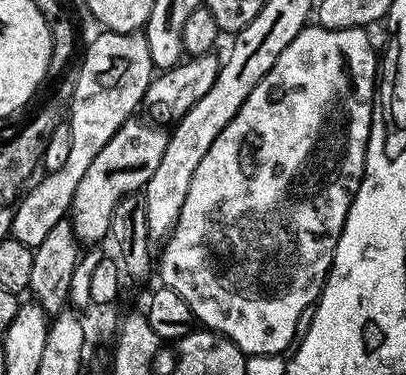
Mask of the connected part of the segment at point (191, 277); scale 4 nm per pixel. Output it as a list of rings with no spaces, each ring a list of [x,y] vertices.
[[[310,24],[307,25],[305,30],[301,30],[301,32],[298,33],[296,40],[292,40],[292,44],[288,44],[288,48],[284,48],[284,52],[280,52],[280,56],[276,60],[274,67],[263,76],[260,84],[256,84],[256,88],[252,88],[252,92],[248,96],[248,100],[244,100],[240,112],[236,112],[236,116],[227,124],[224,132],[220,132],[220,136],[216,136],[216,140],[212,140],[212,148],[208,148],[208,152],[205,154],[204,160],[200,160],[200,165],[196,168],[196,172],[192,172],[192,184],[188,184],[188,196],[184,196],[184,208],[180,210],[180,216],[176,220],[174,229],[170,231],[168,237],[165,239],[164,245],[166,245],[166,247],[163,248],[162,255],[157,255],[156,274],[157,277],[162,277],[162,279],[160,279],[161,285],[172,288],[172,292],[180,292],[180,296],[184,296],[184,300],[188,300],[188,308],[192,308],[195,319],[197,319],[205,329],[212,330],[215,334],[222,334],[228,340],[232,340],[232,344],[236,344],[236,348],[240,348],[242,353],[247,356],[253,356],[255,354],[282,354],[291,349],[292,343],[299,333],[298,321],[300,320],[300,316],[307,313],[307,311],[317,303],[318,296],[322,293],[322,283],[326,281],[326,276],[330,272],[330,265],[336,252],[336,244],[340,240],[340,232],[344,228],[346,217],[348,216],[348,208],[360,188],[362,175],[366,172],[366,149],[368,148],[368,140],[370,139],[370,125],[376,117],[376,82],[374,86],[374,77],[378,74],[378,58],[374,55],[374,46],[370,43],[370,38],[366,34],[369,33],[362,28],[357,30],[329,30],[317,24]]]

